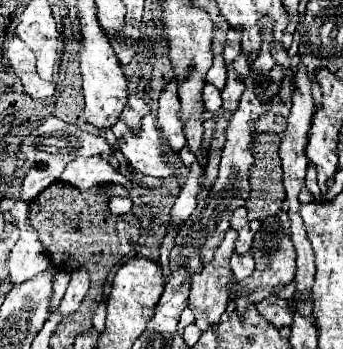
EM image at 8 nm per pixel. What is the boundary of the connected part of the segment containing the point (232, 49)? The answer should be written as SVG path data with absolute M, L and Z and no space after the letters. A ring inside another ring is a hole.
M230 28L230 30L228 30L226 48L224 48L224 52L222 52L226 66L228 66L228 62L230 62L230 60L234 60L240 52L242 52L242 50L240 50L240 34L238 34L234 28Z

